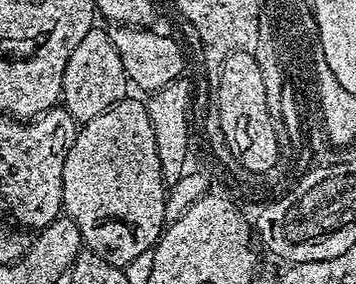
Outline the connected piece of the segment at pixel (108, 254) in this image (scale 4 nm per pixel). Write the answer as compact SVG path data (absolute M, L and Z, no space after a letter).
M128 97L105 113L93 117L76 130L71 155L65 157L63 174L63 211L79 226L86 250L125 268L141 253L152 250L165 230L169 187L163 180L157 139L147 112L146 102Z

